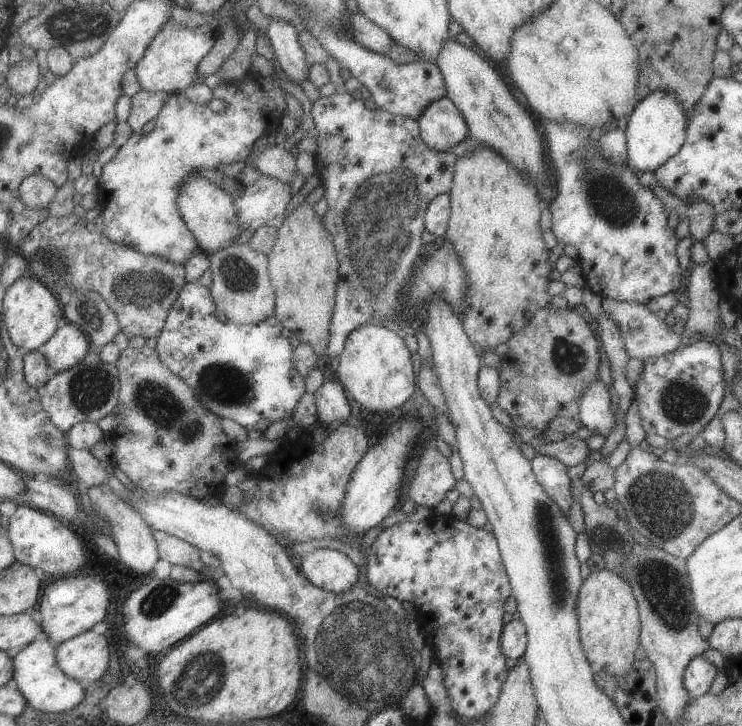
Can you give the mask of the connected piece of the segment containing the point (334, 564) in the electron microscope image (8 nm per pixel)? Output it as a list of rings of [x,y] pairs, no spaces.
[[[315,550],[301,560],[299,570],[311,584],[333,594],[345,594],[359,582],[357,566],[337,550]]]

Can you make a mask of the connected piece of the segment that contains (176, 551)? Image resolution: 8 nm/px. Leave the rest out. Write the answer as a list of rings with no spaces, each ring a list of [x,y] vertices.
[[[153,532],[153,538],[155,538],[161,560],[169,562],[171,566],[187,566],[201,574],[201,568],[205,564],[199,560],[199,556],[197,556],[199,550],[195,546],[191,546],[167,532]]]

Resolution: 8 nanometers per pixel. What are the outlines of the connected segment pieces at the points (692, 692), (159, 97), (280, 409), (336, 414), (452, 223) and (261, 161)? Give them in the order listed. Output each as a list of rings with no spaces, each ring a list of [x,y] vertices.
[[[695,656],[689,660],[689,664],[685,666],[685,674],[683,674],[683,686],[689,692],[689,698],[701,698],[709,692],[711,682],[715,680],[719,668],[715,668],[711,662],[707,662],[701,656]]]
[[[139,90],[137,94],[131,96],[131,110],[129,110],[129,118],[127,124],[131,126],[133,132],[141,132],[143,124],[149,120],[155,120],[159,110],[163,110],[161,106],[165,104],[165,100],[169,98],[167,92],[145,92]]]
[[[199,282],[185,284],[173,302],[165,326],[157,336],[159,360],[179,376],[199,398],[199,402],[219,420],[233,420],[251,430],[257,422],[287,420],[299,398],[305,394],[305,376],[293,366],[293,348],[281,334],[281,326],[269,326],[265,320],[259,324],[235,324],[225,314],[219,314],[211,290]]]
[[[323,382],[313,396],[319,422],[325,422],[329,428],[347,422],[349,404],[345,400],[345,388],[339,382]]]
[[[479,142],[475,144],[477,148],[473,148],[469,156],[457,158],[453,166],[453,184],[449,192],[451,214],[445,236],[457,252],[469,278],[463,330],[481,356],[485,352],[493,352],[495,346],[505,344],[517,330],[527,326],[537,310],[551,304],[551,296],[547,294],[547,276],[551,270],[547,264],[549,252],[543,248],[543,232],[539,228],[539,214],[543,204],[537,196],[535,182],[519,172],[493,148],[481,146]]]
[[[273,144],[261,152],[253,152],[245,158],[251,160],[251,168],[259,170],[261,176],[271,176],[289,184],[297,172],[295,168],[295,152],[287,144]]]

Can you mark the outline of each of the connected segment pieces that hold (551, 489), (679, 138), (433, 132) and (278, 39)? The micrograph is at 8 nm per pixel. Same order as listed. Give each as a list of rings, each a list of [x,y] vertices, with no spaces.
[[[537,454],[531,460],[533,466],[533,474],[537,478],[537,482],[545,488],[545,492],[553,498],[553,502],[563,510],[563,514],[567,512],[567,508],[573,504],[571,498],[571,478],[567,476],[567,466],[551,456],[543,456]]]
[[[661,90],[649,94],[647,98],[639,100],[633,112],[627,116],[627,164],[639,172],[655,172],[659,166],[669,162],[685,142],[687,136],[687,116],[675,98],[675,94],[663,94]]]
[[[447,96],[431,102],[419,114],[417,124],[421,140],[437,152],[445,152],[447,148],[469,138],[469,128],[463,114]]]
[[[269,18],[265,36],[275,52],[277,66],[293,80],[293,84],[299,84],[309,74],[309,64],[305,62],[305,52],[299,44],[299,30],[285,20]]]

